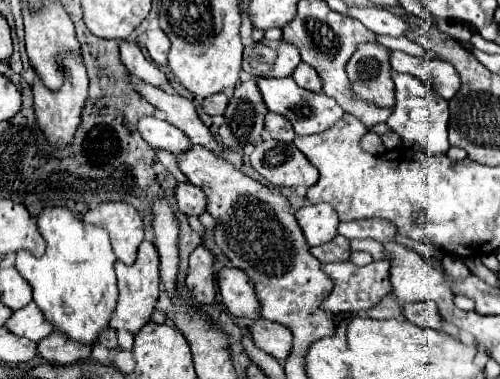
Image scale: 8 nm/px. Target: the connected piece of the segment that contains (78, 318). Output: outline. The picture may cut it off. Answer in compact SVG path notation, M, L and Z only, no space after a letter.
M62 206L44 208L36 220L38 220L40 234L46 240L46 252L40 258L36 258L28 250L18 250L16 268L34 288L34 302L40 306L44 316L54 324L56 332L64 332L68 334L68 338L74 338L76 342L82 342L82 344L94 344L98 340L100 330L104 330L110 322L112 310L116 306L116 294L118 294L116 276L114 276L116 256L110 246L110 236L104 228L78 220L72 210Z

